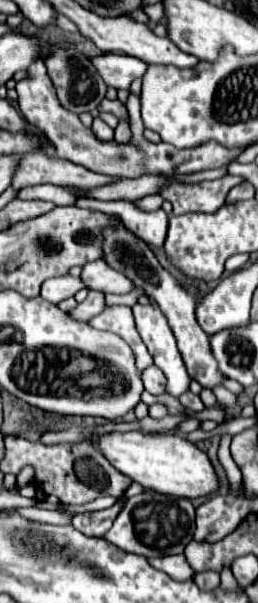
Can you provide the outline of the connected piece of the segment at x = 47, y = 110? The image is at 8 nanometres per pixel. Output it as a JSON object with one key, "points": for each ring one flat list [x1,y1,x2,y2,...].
{"points":[[40,58,34,60,34,64,28,68,28,78,20,80,16,84,16,92,18,92,18,106,20,112,24,114,24,118,36,126,38,130,46,132,46,138,52,142,52,146,56,148,56,154,60,158,68,158,76,164,86,166,88,170,94,170,98,174,108,174,108,176,120,176,120,178,138,178,142,174,194,174,194,172,202,172,208,168,218,168,224,166,228,162,232,162,240,152,238,150,228,150,216,142,206,142,198,148,192,150,178,150,166,142,160,144,152,144,142,136,144,124,140,113,139,96,130,93,126,107,130,117,130,129,132,138,128,144,118,144,118,142,100,142,90,128,86,128,80,118,74,112,64,110,58,104,54,86,46,74,46,66]]}

